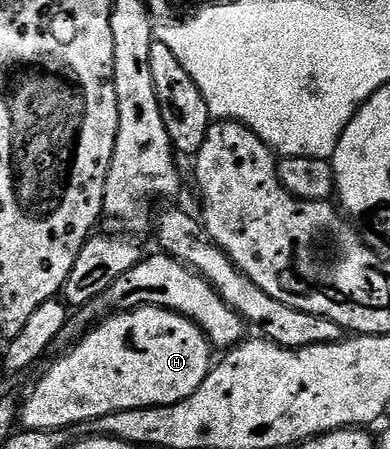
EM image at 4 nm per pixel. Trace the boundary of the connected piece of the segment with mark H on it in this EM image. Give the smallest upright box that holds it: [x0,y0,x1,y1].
[18,305,214,431]

